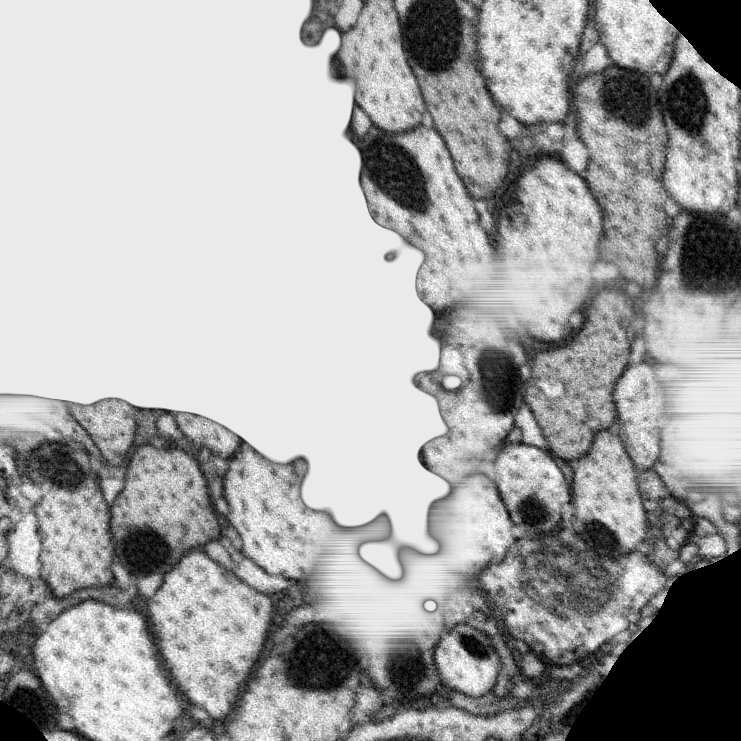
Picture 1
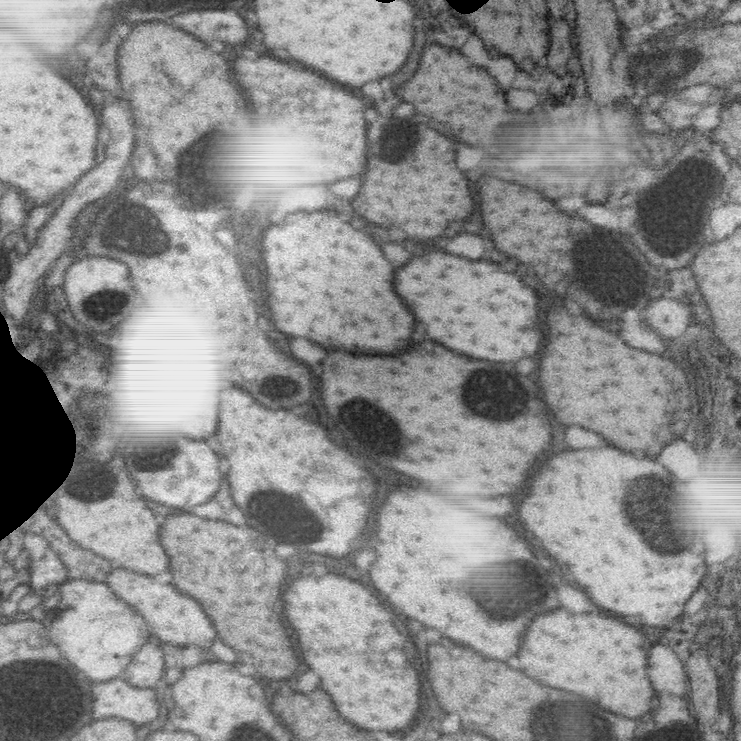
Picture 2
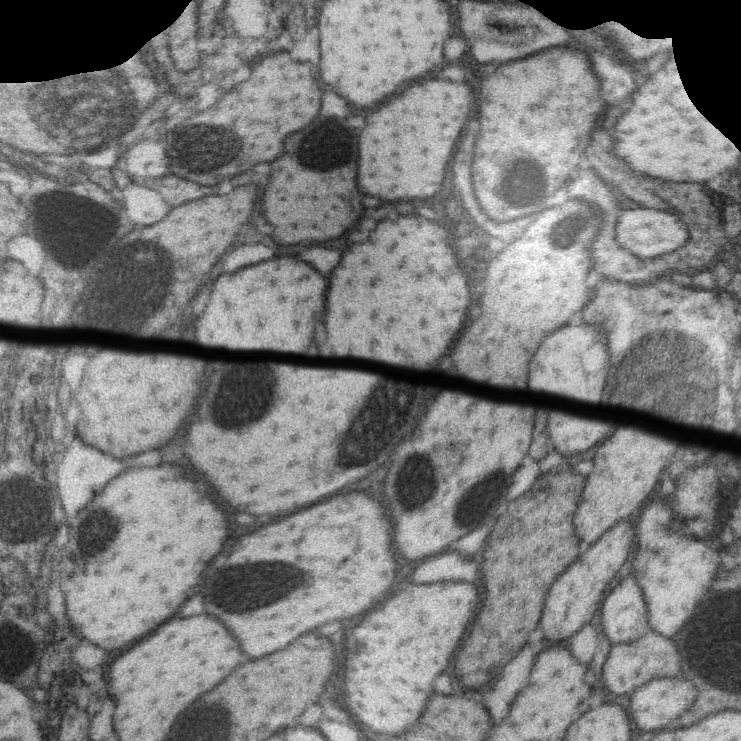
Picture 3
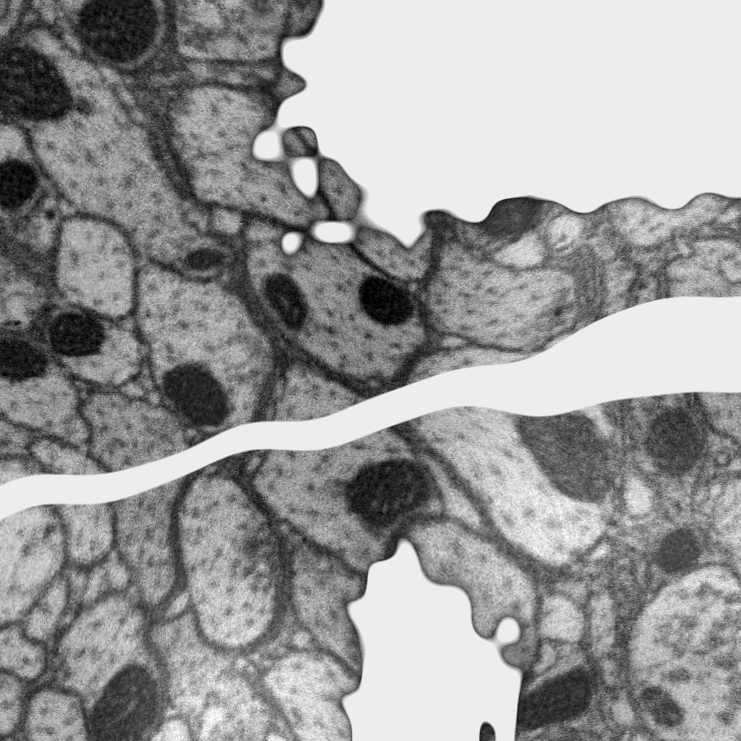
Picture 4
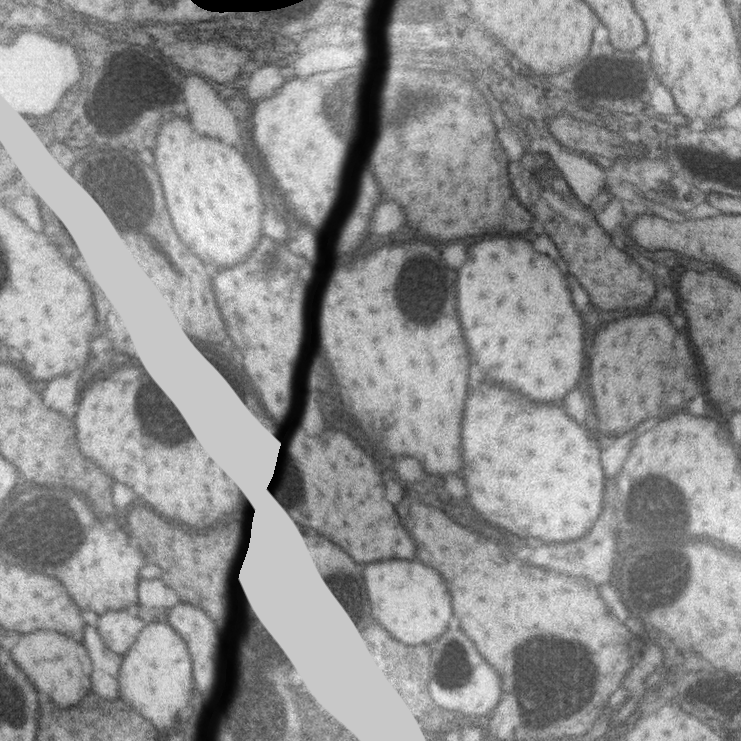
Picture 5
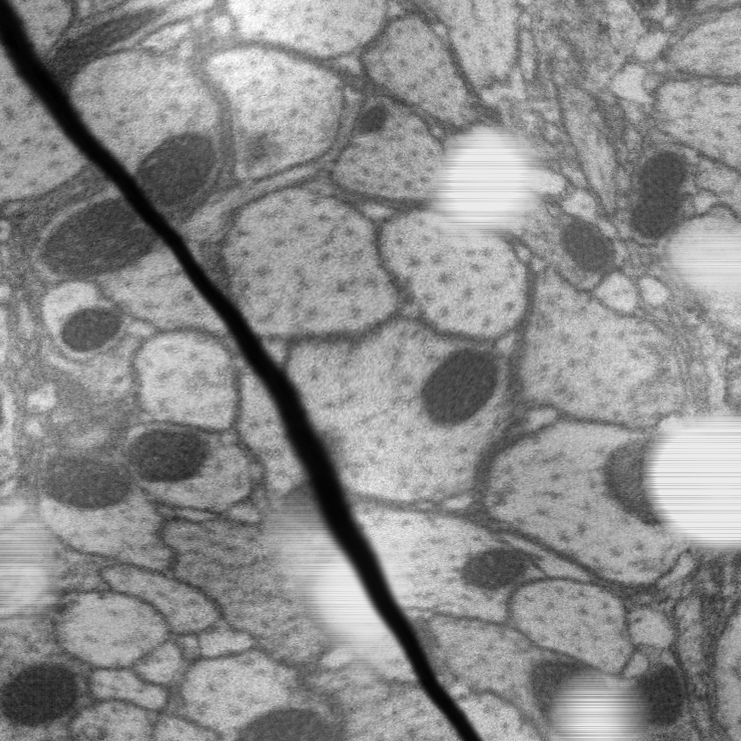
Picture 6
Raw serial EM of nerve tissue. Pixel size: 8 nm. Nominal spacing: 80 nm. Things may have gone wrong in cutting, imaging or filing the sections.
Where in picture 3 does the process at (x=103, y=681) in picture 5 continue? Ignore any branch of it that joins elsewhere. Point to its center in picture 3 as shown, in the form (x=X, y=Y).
(x=626, y=666)

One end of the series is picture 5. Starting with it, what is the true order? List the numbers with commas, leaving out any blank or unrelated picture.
5, 6, 4, 2, 1, 3

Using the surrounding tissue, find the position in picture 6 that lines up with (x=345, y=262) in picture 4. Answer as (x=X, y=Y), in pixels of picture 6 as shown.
(x=418, y=358)

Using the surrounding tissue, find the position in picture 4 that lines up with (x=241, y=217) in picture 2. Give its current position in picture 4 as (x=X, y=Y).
(x=152, y=83)

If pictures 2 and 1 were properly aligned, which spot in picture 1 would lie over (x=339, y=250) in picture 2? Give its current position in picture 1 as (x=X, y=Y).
(x=257, y=519)

